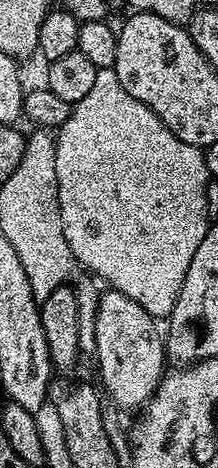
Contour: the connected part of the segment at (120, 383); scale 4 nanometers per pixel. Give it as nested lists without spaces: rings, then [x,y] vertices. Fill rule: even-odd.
[[[106,289],[98,296],[98,308],[96,309],[96,345],[92,349],[92,355],[98,358],[98,375],[102,378],[100,387],[103,392],[122,411],[134,411],[146,406],[146,402],[154,396],[154,390],[161,383],[164,372],[168,367],[166,357],[166,345],[163,332],[158,332],[159,324],[148,312],[132,297],[113,289]]]

